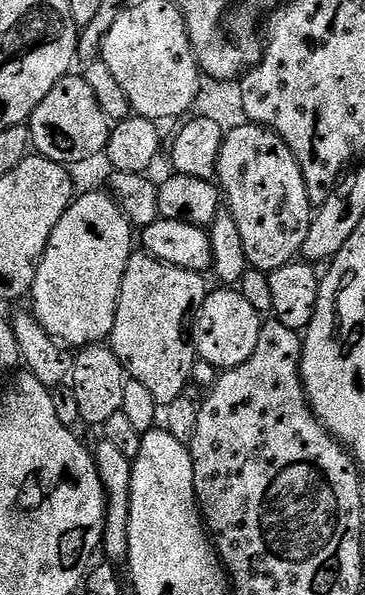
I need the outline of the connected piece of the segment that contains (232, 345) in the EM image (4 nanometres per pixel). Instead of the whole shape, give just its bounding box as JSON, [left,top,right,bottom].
[193,286,264,370]

